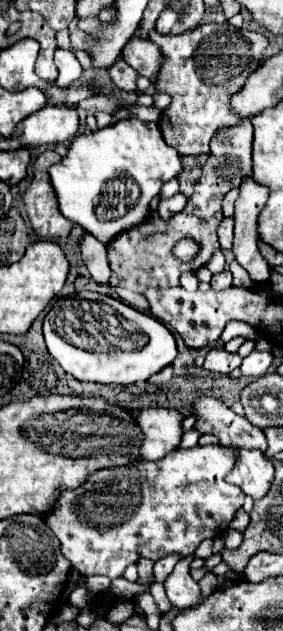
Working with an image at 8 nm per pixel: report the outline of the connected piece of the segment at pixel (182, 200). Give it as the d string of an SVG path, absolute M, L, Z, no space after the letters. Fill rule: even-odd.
M178 192L174 198L168 198L168 200L162 200L162 202L160 202L158 214L160 214L160 218L162 218L164 222L168 222L174 214L182 212L184 206L186 206L186 196Z

